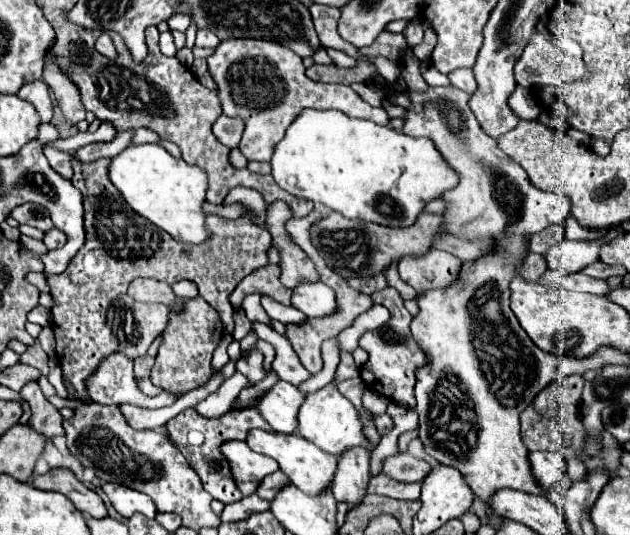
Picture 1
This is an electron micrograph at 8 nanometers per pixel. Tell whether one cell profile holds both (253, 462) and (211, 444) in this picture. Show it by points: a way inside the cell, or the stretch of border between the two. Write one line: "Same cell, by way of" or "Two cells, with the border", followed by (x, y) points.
Two cells, with the border (244, 496), (235, 483), (229, 460), (223, 455), (221, 447), (223, 443), (228, 443), (229, 441), (246, 442)

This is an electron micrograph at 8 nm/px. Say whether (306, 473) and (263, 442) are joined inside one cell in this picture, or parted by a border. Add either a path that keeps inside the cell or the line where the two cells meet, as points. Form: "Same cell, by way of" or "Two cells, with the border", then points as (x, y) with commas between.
Same cell, by way of (286, 455)

